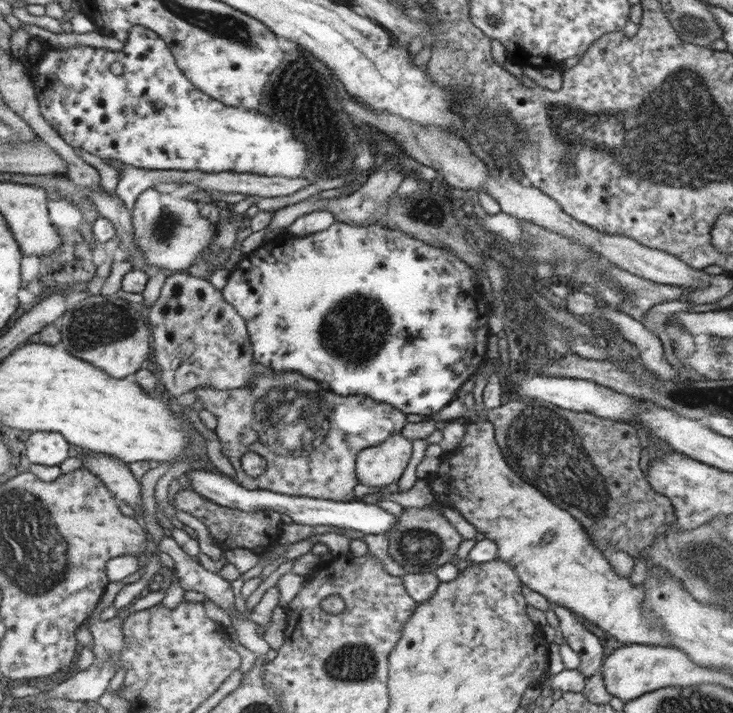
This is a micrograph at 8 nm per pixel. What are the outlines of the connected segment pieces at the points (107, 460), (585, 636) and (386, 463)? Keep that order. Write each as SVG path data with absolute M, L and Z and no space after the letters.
M96 452L82 458L85 468L100 476L119 500L126 502L135 510L136 516L142 514L143 500L139 493L141 483L129 470L127 462L104 452Z
M555 604L551 609L557 616L559 632L563 636L564 643L573 652L577 652L581 662L576 668L583 678L591 678L591 674L601 666L603 650L599 644L599 638L583 628L579 618L568 610Z
M396 433L375 447L364 448L356 459L356 480L365 486L387 486L395 482L409 462L412 441Z

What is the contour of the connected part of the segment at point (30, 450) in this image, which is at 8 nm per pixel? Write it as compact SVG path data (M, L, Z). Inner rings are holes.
M60 432L30 433L26 444L27 460L45 466L60 466L69 458L72 446Z

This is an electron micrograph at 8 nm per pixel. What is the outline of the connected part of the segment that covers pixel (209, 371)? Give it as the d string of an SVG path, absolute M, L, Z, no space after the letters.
M187 272L169 273L167 274L165 283L162 286L159 298L149 309L150 312L147 315L148 322L152 327L153 359L155 359L161 368L161 374L159 377L162 380L162 384L167 389L167 396L169 396L169 398L176 399L178 396L191 392L200 386L215 387L216 389L221 390L240 389L251 386L252 374L254 373L255 366L257 366L257 362L254 358L254 350L247 323L245 322L245 319L243 319L242 316L237 312L237 309L224 299L224 294L222 291L217 290L217 288L215 288L211 282L203 278L192 276Z

